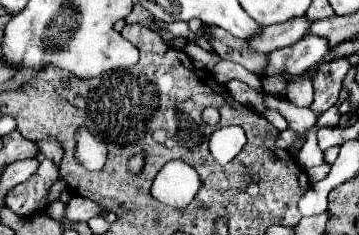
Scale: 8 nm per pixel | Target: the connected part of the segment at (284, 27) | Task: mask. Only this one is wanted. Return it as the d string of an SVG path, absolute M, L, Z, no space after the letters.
M295 18L285 24L263 26L259 30L259 34L249 38L247 42L249 42L251 50L257 50L257 54L271 54L273 50L291 46L293 42L301 40L307 34L309 26L311 26L311 22L307 18Z

